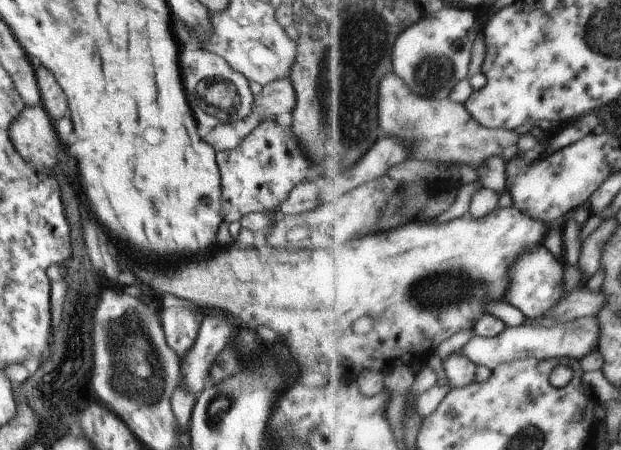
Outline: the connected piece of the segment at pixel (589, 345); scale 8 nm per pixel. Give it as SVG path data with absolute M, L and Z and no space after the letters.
M585 317L555 327L508 327L503 333L493 337L475 336L469 345L462 349L465 357L471 358L477 365L485 365L493 370L503 363L522 363L529 357L548 361L553 357L572 357L576 361L591 355L602 340L602 327L599 317Z

